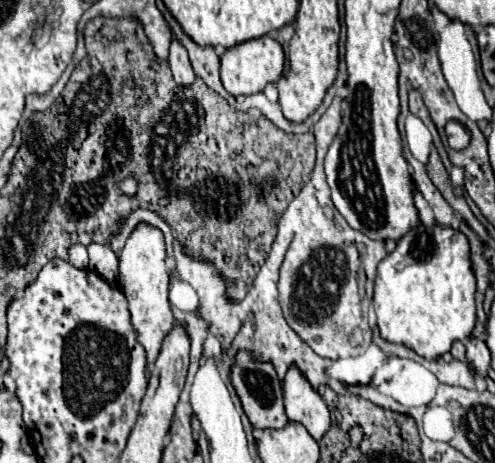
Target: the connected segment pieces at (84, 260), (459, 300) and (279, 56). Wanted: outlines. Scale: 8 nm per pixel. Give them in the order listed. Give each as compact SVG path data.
M76 244L70 248L70 262L76 268L88 268L88 252L82 244Z
M418 226L410 230L396 246L392 254L388 254L376 270L376 286L374 286L374 310L378 316L380 336L386 342L404 344L412 348L418 356L426 360L436 360L442 354L450 352L454 342L466 342L470 338L474 322L476 322L476 304L474 304L476 278L470 266L468 256L468 240L462 232L444 226Z
M262 36L256 40L248 40L244 44L238 44L234 48L228 48L222 58L220 78L224 88L232 96L250 96L256 92L262 92L266 84L280 80L284 72L284 50L272 36Z

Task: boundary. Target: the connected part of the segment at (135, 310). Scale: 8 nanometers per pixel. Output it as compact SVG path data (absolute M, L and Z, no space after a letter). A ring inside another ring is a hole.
M140 224L128 238L118 260L120 260L118 286L122 288L124 296L130 302L130 314L136 338L146 350L148 366L152 366L156 362L156 356L160 354L160 340L164 340L164 336L168 336L168 332L172 332L174 328L174 318L168 304L168 268L166 268L166 248L162 232L152 226Z

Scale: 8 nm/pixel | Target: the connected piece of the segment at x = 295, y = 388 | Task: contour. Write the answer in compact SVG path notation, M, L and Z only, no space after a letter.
M290 364L284 376L284 408L288 420L304 424L316 440L320 440L330 428L330 412L326 402L310 386L296 364Z

